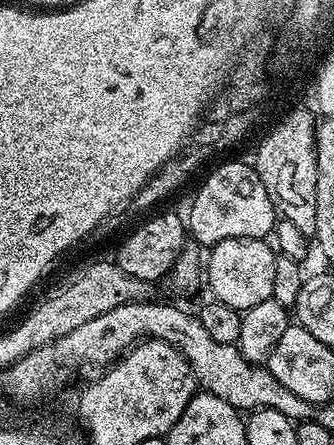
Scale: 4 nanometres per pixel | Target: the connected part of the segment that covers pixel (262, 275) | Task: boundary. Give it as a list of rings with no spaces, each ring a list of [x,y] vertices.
[[[229,238],[210,245],[205,256],[205,284],[211,287],[210,295],[225,306],[236,308],[240,314],[248,312],[257,302],[273,297],[273,270],[276,249],[266,239]]]

